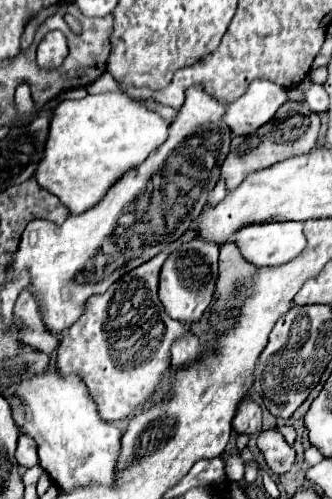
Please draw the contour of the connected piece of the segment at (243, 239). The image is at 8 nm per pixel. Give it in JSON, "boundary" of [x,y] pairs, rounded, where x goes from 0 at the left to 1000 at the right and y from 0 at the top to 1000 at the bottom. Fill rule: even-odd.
{"boundary":[[[913,443],[744,451],[702,483],[744,523],[780,535],[834,535],[883,523],[925,495],[913,451]]]}

